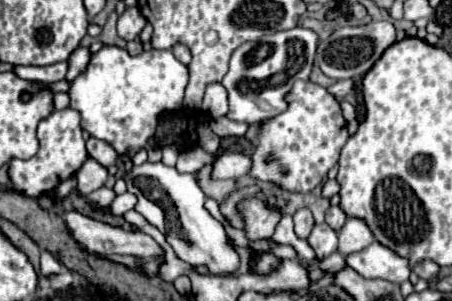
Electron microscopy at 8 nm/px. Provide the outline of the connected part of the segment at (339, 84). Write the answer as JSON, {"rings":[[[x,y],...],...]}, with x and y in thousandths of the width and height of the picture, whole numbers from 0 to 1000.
{"rings":[[[743,269],[743,276],[739,276],[735,289],[726,289],[726,296],[730,296],[730,309],[739,309],[739,322],[743,322],[748,336],[757,336],[757,329],[774,309],[779,282],[783,282],[783,269]]]}

